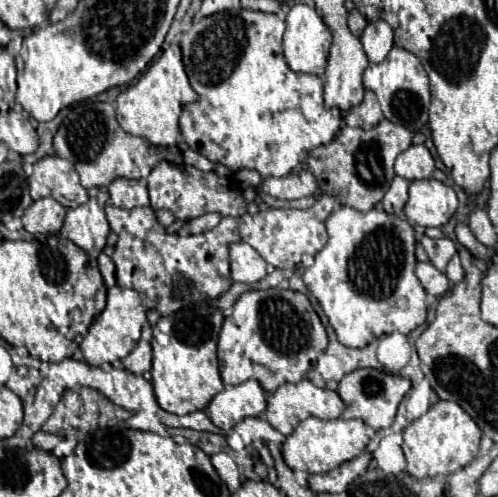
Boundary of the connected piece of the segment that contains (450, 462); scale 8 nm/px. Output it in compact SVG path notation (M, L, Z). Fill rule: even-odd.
M438 400L430 410L404 428L404 444L410 448L408 474L414 478L434 478L438 474L452 474L470 464L480 452L482 430L478 424L454 402Z

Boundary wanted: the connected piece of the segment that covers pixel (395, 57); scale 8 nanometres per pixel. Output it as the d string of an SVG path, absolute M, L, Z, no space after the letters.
M392 48L384 62L372 64L364 72L364 88L374 92L382 114L386 120L394 124L402 124L412 132L426 132L428 122L428 106L430 106L430 88L428 88L428 76L420 64L420 60L404 50L404 48Z

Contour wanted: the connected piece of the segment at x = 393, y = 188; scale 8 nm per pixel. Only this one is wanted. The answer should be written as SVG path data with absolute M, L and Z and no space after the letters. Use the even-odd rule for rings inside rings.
M400 176L394 178L394 182L390 184L390 188L382 200L382 208L388 214L400 214L402 212L406 200L408 200L408 186L410 186L408 180L402 180Z

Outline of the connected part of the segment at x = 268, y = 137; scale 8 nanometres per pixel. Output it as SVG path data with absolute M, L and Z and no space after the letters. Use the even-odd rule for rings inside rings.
M228 10L198 18L192 28L184 32L182 60L190 84L200 98L196 106L184 108L184 114L180 116L180 132L194 152L206 156L214 164L224 164L232 172L248 168L260 172L262 178L280 178L304 162L314 148L328 144L334 138L336 130L342 126L340 110L324 108L324 88L318 76L296 74L288 68L282 54L284 28L284 20L278 14Z

